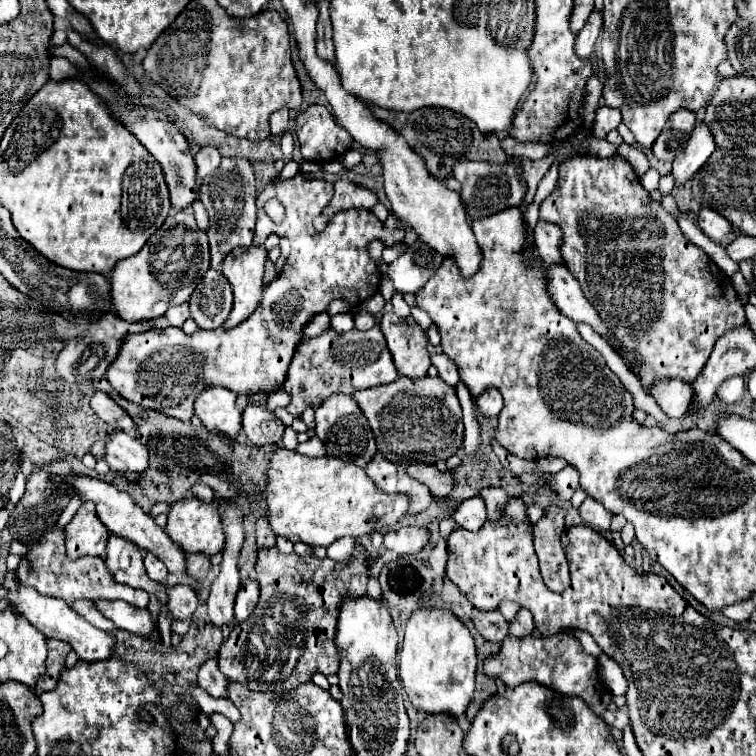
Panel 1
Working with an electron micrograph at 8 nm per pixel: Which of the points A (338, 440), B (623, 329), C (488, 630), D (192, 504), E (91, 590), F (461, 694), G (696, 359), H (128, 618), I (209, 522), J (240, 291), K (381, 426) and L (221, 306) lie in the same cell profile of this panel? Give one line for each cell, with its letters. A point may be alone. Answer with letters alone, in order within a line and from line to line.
A
B G
C
D I
E
F
H
J
K
L

